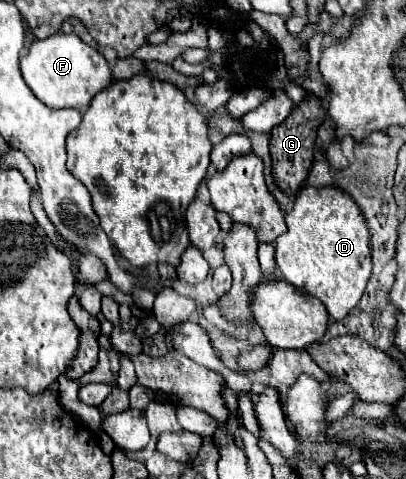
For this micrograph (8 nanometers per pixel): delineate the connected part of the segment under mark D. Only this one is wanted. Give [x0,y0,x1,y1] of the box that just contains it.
[276,186,370,320]

